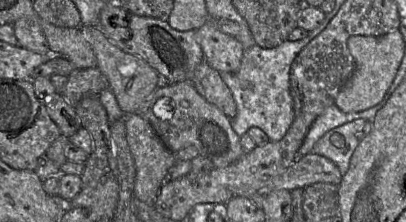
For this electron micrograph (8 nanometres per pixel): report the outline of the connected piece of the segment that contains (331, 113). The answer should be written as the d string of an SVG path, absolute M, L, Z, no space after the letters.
M382 100L376 106L356 113L344 113L337 106L327 107L324 112L311 125L302 146L299 156L312 153L315 143L328 131L339 127L355 119L372 120L376 113L386 104L388 100Z

